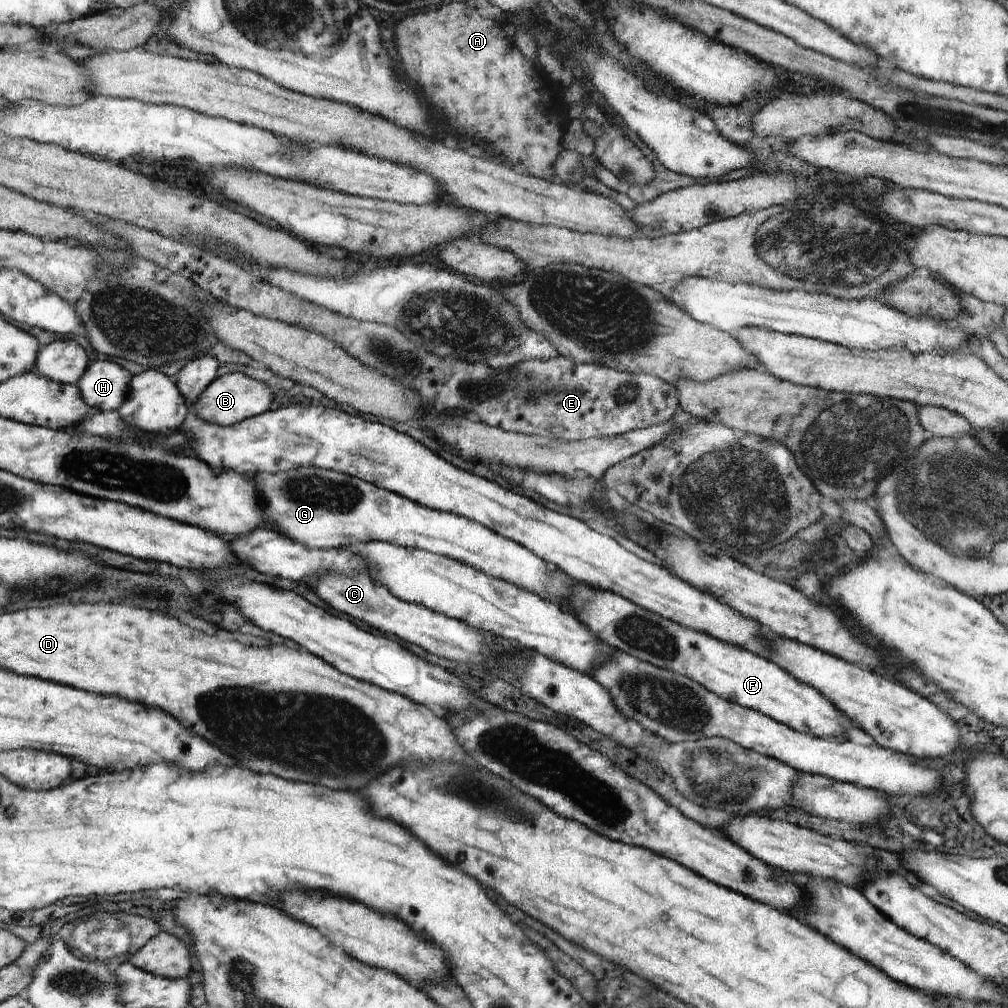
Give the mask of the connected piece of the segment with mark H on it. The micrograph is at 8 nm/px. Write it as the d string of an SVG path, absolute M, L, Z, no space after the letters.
M92 361L76 385L92 410L117 411L125 401L133 376L113 361Z

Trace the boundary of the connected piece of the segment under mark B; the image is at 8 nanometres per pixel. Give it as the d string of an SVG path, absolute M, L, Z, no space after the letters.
M228 373L212 381L191 406L203 422L225 427L268 412L270 404L272 404L272 389L269 386L242 373Z

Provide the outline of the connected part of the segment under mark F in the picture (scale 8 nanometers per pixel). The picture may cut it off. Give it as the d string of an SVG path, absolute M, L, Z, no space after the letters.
M577 580L574 582L576 589L571 594L570 606L565 606L566 612L572 612L602 643L608 643L614 650L686 675L720 698L761 711L798 732L823 739L841 737L848 733L850 725L842 728L842 724L838 722L840 712L830 700L814 687L798 682L798 679L770 659L754 654L743 646L718 640L709 634L672 622L634 604L630 599L622 598L622 595L594 589Z

